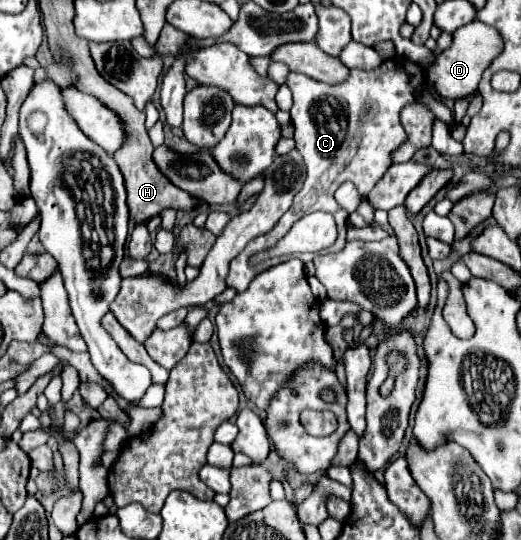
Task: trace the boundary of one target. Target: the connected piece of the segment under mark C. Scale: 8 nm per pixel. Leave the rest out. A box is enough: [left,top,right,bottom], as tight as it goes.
[227,59,425,291]

